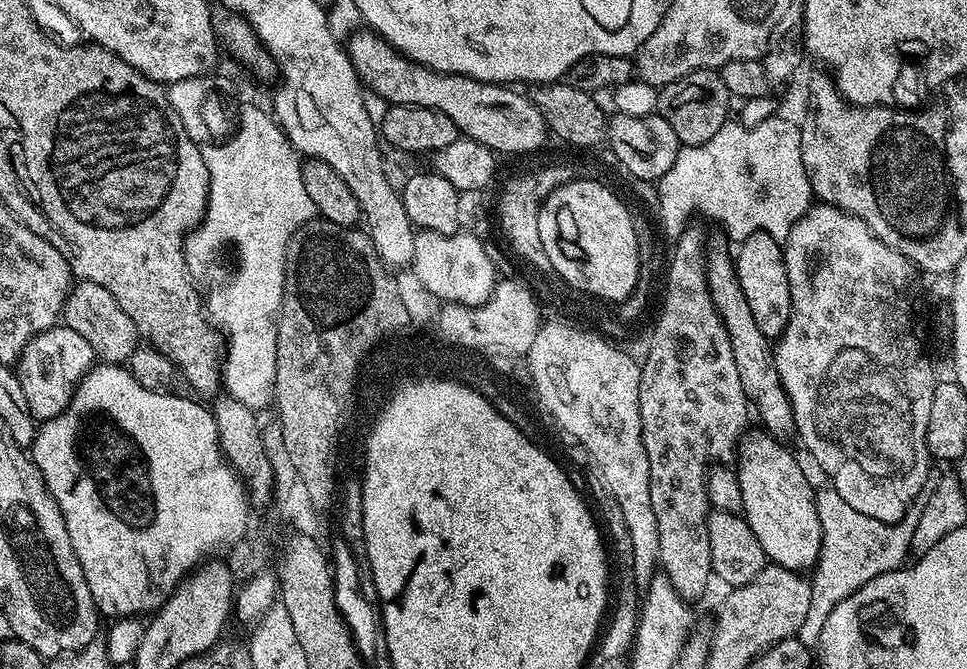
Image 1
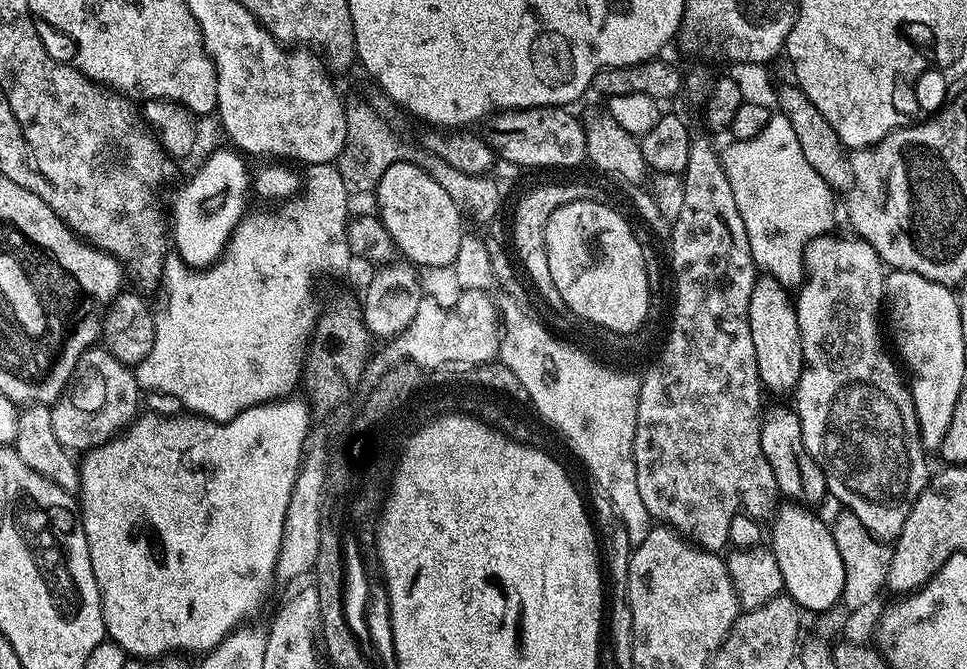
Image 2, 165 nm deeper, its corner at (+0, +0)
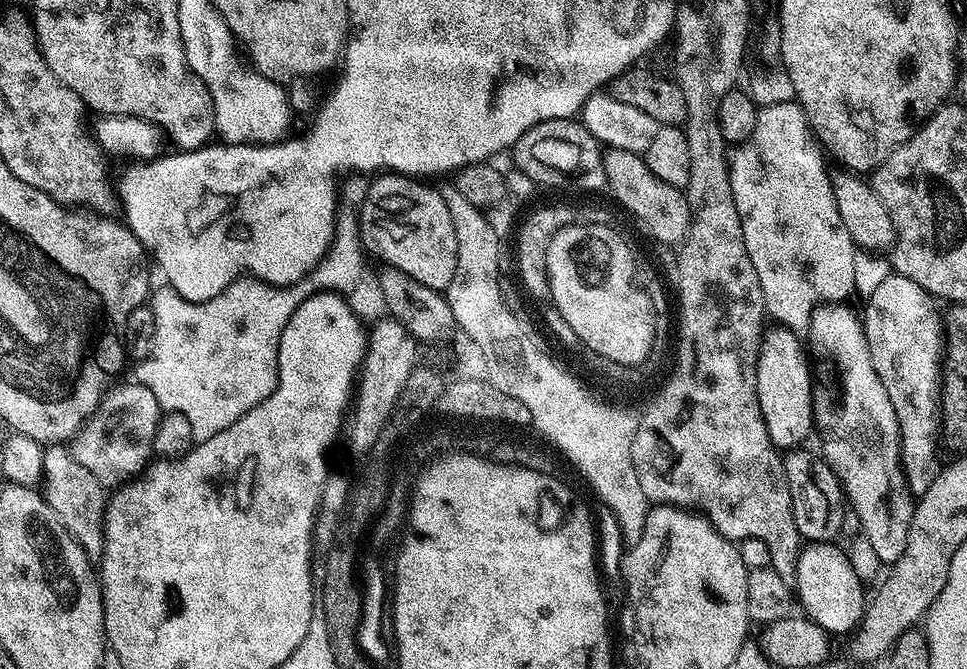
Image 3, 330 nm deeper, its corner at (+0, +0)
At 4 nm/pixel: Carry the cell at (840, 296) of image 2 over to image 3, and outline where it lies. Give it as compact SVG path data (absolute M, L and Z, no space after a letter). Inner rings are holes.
M843 303L829 304L816 309L812 315L810 333L832 355L832 360L840 370L844 397L837 408L829 412L817 411L814 416L814 424L817 429L824 431L823 459L836 472L840 480L841 489L847 503L856 511L860 519L860 528L868 539L868 548L881 560L885 566L891 566L906 554L906 542L910 538L910 522L914 497L908 489L908 483L904 477L904 467L900 464L900 427L898 426L898 414L894 414L894 405L890 403L890 394L886 394L886 386L882 386L882 378L874 370L874 362L870 362L870 346L866 342L864 325L861 317L856 316L850 309L844 308Z

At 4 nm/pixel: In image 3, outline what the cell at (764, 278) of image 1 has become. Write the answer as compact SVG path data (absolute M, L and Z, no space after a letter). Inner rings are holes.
M772 326L760 341L758 366L758 406L766 422L772 447L777 450L796 450L811 432L814 432L814 407L812 408L812 372L804 357L804 348L795 331L783 326Z

